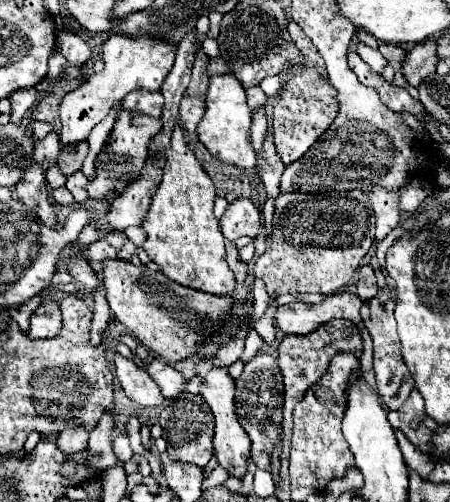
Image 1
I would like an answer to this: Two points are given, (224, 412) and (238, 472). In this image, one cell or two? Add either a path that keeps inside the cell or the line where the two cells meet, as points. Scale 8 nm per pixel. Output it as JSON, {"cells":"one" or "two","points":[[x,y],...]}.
{"cells":"one","points":[[241,469]]}

